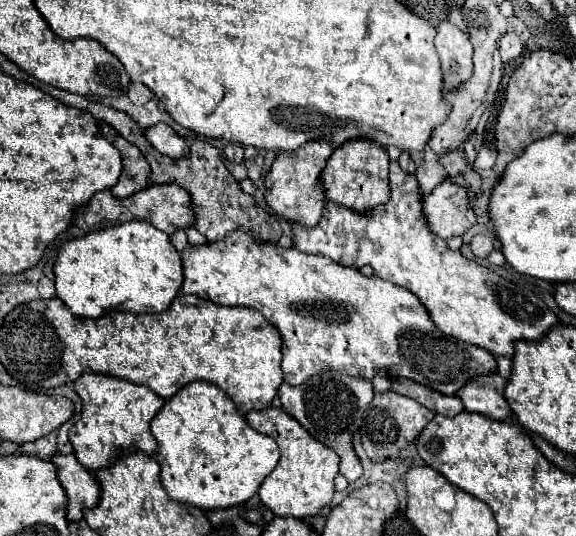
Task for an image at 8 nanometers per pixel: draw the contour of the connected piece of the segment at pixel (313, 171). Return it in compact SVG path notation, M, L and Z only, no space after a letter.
M310 142L310 146L302 146L298 154L278 154L266 174L266 204L274 216L288 220L290 224L316 226L320 222L320 214L324 208L322 186L318 186L320 172L330 158L332 150L326 142Z

